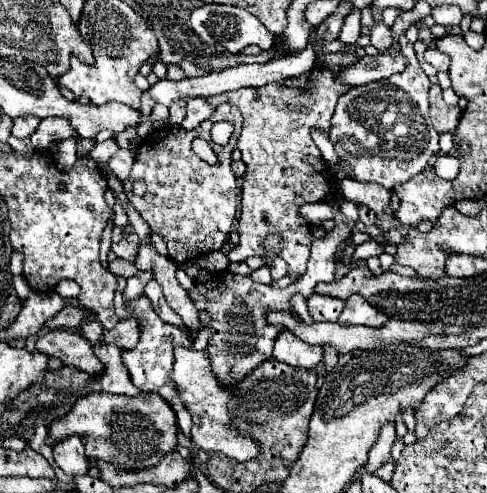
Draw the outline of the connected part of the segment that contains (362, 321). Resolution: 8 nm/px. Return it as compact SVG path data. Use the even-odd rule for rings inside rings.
M352 295L346 301L344 311L338 317L340 325L366 325L366 327L382 327L388 321L384 313L374 309L366 299L360 295Z

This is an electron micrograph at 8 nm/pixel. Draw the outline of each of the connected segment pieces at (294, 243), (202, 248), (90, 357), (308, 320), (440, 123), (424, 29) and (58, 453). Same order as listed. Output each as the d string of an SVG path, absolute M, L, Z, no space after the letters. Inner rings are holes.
M312 69L306 75L268 83L260 89L240 89L224 95L208 97L216 109L220 103L236 105L244 115L244 129L238 139L246 173L242 181L242 213L238 217L240 243L228 253L228 261L246 261L246 257L264 255L262 239L268 233L280 233L284 245L280 257L288 263L288 273L302 275L310 257L312 233L304 229L308 223L300 217L298 207L304 203L322 201L334 193L336 181L332 179L326 163L322 163L320 149L310 139L310 129L330 129L330 117L336 101L350 87L334 81L334 69Z
M220 107L214 117L192 131L180 125L164 125L162 129L152 131L136 151L130 177L132 181L142 181L146 185L146 193L132 195L130 201L148 221L152 231L162 235L168 245L168 257L178 265L220 249L228 241L228 233L234 227L238 207L238 179L230 169L232 151L226 145L216 145L210 137L210 127L222 119L222 113L218 113ZM194 137L204 137L208 141L212 151L220 157L218 167L208 165L192 151L190 143Z
M48 331L36 341L36 351L50 357L58 357L62 365L80 369L90 377L100 377L104 373L102 361L92 353L88 341L72 331Z
M294 295L290 300L290 304L302 321L308 325L314 323L314 320L309 313L306 299L302 295Z
M432 85L430 87L430 117L432 117L432 125L436 127L438 133L446 133L446 131L454 131L460 119L460 107L448 107L442 99L442 89L440 85Z
M416 21L416 27L418 27L418 39L420 39L420 41L424 41L430 49L432 49L432 47L436 47L436 37L432 35L430 27L428 27L428 25L424 25L424 21Z
M72 435L54 445L54 461L66 475L84 475L90 461L84 455L84 443L80 437Z

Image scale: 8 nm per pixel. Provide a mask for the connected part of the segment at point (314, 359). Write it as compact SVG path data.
M282 331L274 341L272 357L298 369L314 369L322 361L322 347L312 347L296 335Z

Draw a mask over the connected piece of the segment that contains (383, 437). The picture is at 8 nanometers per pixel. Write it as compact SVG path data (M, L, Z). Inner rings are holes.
M390 423L388 427L384 427L384 431L378 437L378 441L370 449L370 459L364 465L364 469L368 473L374 473L378 467L382 467L390 459L390 449L392 449L394 439L396 439L396 433L394 433L394 425Z

